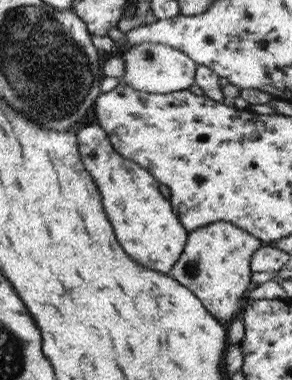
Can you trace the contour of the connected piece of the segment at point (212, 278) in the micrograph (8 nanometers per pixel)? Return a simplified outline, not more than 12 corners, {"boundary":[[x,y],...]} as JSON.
{"boundary":[[231,223],[186,235],[167,275],[215,319],[241,313],[262,241]]}

